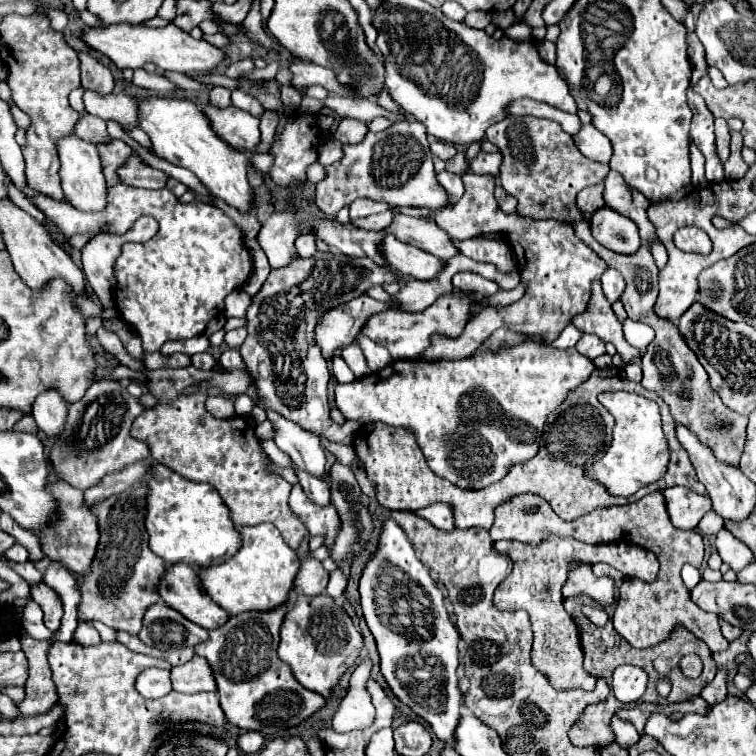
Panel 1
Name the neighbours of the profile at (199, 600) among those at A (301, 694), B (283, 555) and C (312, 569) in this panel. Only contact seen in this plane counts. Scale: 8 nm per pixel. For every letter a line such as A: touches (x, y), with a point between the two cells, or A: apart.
A: touches (220, 625)
B: touches (208, 593)
C: apart

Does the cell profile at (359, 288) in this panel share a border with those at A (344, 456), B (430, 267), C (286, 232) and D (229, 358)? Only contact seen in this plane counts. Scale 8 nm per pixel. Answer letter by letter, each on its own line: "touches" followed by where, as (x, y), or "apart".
A: touches (336, 442)
B: touches (395, 271)
C: touches (284, 265)
D: touches (241, 359)

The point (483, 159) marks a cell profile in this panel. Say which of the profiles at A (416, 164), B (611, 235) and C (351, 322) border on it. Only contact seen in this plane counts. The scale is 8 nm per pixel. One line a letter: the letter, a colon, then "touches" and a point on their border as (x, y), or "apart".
A: apart
B: apart
C: apart

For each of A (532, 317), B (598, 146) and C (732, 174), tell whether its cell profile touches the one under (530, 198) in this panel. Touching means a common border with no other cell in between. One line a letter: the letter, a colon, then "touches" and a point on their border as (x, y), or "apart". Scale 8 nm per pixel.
A: touches (543, 219)
B: touches (584, 154)
C: apart

